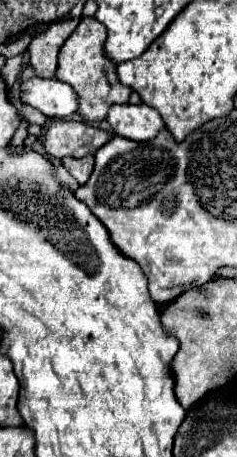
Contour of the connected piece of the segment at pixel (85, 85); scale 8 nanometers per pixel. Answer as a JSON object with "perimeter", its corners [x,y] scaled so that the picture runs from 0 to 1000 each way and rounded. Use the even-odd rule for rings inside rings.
{"perimeter":[[[346,37],[338,55],[262,98],[253,125],[245,125],[236,173],[295,182],[312,190],[312,199],[338,212],[329,247],[363,265],[430,265],[473,225],[540,225],[540,212],[557,204],[549,190],[498,177],[489,138],[464,125],[447,125],[447,112],[439,112],[447,81],[456,81],[456,63],[430,59],[422,46],[405,46],[397,37]]]}

